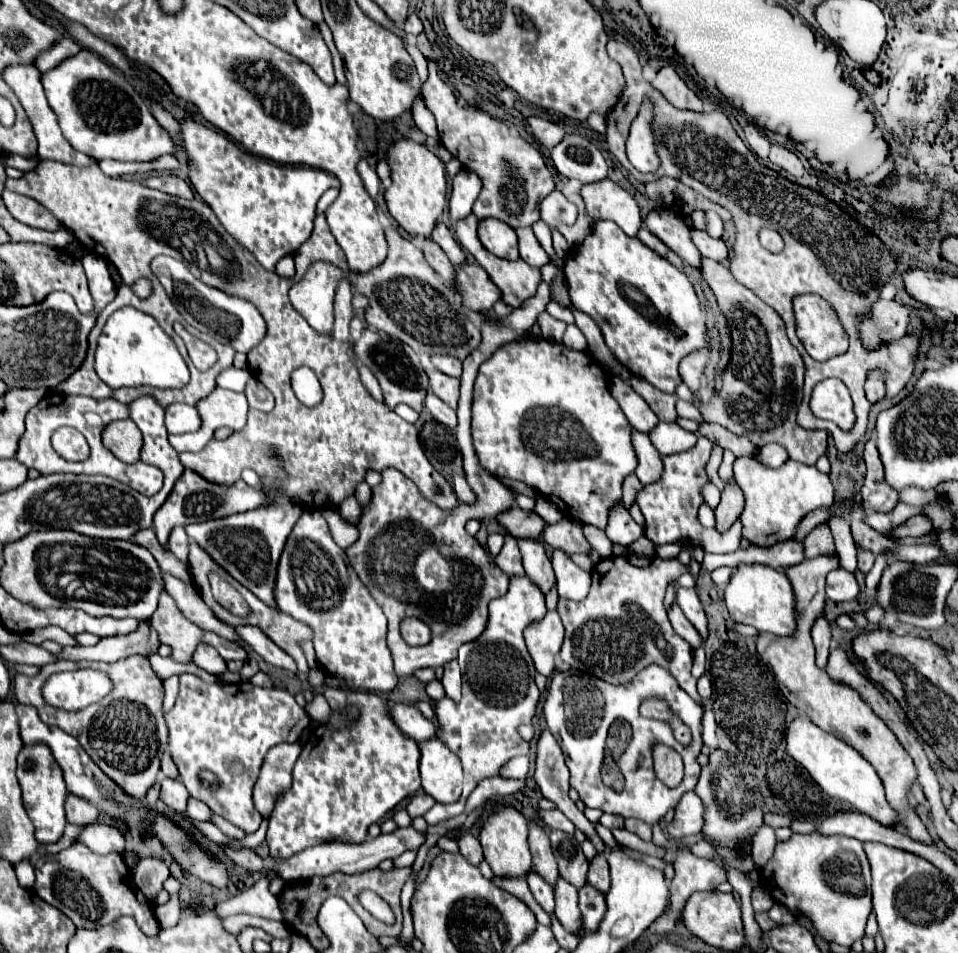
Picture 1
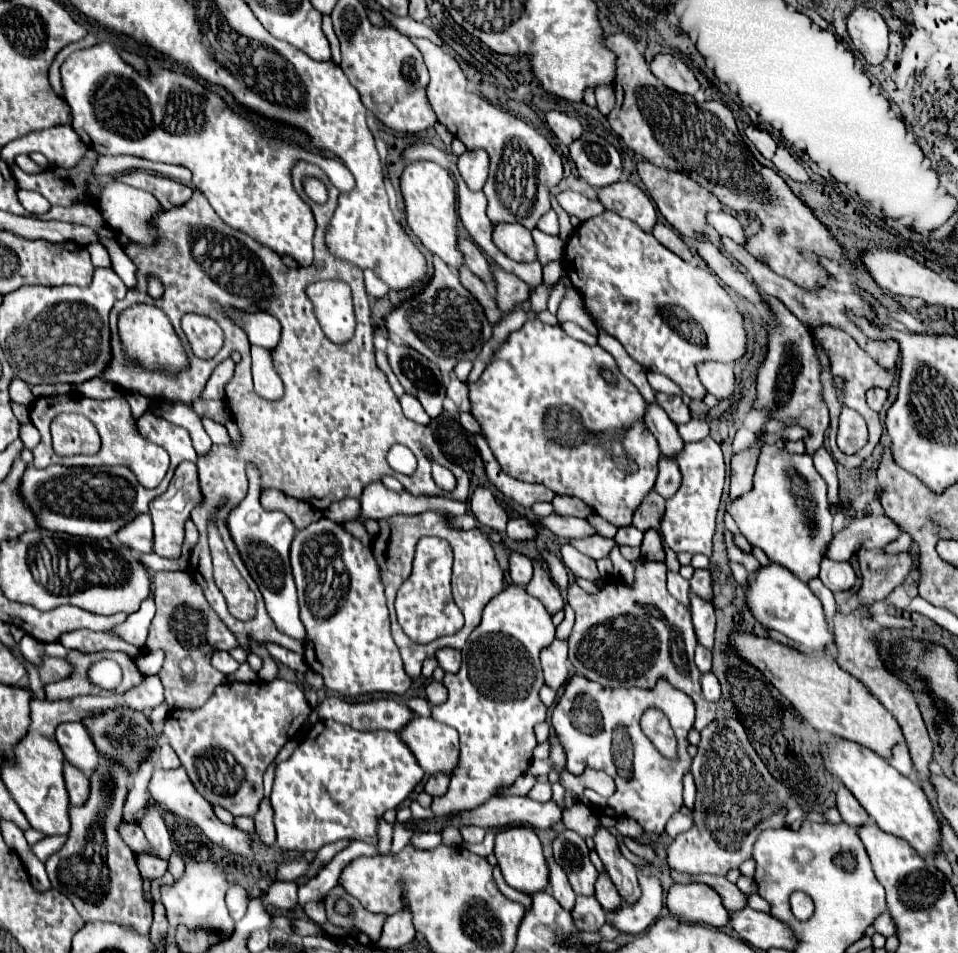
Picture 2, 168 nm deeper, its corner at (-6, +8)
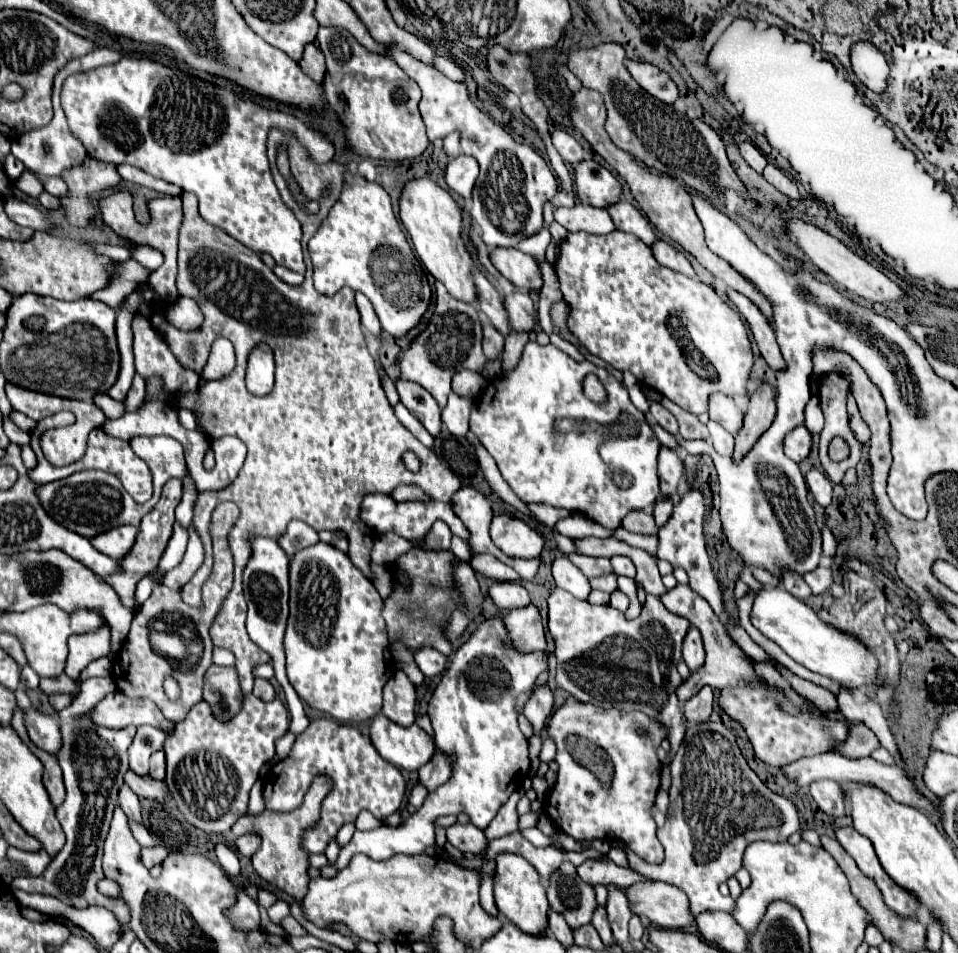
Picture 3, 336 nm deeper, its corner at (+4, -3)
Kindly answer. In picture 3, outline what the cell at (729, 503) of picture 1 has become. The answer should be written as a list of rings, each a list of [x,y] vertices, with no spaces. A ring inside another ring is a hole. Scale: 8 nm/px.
[[[767,381],[755,385],[749,409],[745,413],[743,429],[735,435],[733,459],[739,461],[739,457],[743,457],[751,449],[751,445],[755,445],[761,433],[765,433],[771,427],[775,417],[775,395],[775,389]]]

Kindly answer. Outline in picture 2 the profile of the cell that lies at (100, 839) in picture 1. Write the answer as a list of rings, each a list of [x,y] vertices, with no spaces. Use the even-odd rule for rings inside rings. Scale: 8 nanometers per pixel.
[[[121,820],[119,834],[121,834],[121,838],[125,840],[125,844],[129,844],[129,848],[135,854],[141,854],[141,852],[149,854],[149,842],[145,840],[145,834],[143,834],[143,830],[137,824],[129,824],[129,822]]]

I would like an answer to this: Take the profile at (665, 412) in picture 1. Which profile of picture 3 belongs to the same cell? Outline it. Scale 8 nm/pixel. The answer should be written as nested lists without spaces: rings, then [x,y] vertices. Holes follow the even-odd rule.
[[[651,403],[651,407],[649,407],[649,411],[651,411],[651,415],[653,415],[653,419],[665,429],[665,431],[669,431],[671,435],[677,435],[677,421],[675,421],[675,417],[663,407],[663,405],[659,405],[659,403]]]

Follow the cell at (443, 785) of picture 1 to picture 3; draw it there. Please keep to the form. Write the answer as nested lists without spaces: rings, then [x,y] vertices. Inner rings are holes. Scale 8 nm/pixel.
[[[383,713],[371,721],[369,737],[383,759],[407,771],[417,771],[431,759],[431,753],[435,753],[433,739],[421,727],[415,723],[411,727],[397,725]]]

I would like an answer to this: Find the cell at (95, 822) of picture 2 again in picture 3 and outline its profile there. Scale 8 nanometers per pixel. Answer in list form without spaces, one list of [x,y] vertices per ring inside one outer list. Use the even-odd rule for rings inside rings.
[[[111,677],[85,679],[81,681],[81,697],[77,697],[69,707],[59,711],[61,749],[55,757],[63,769],[67,797],[57,807],[57,819],[67,835],[67,843],[41,877],[35,879],[19,877],[13,881],[13,887],[23,889],[27,893],[51,895],[69,907],[83,909],[89,905],[103,905],[111,909],[117,915],[117,919],[125,925],[127,905],[123,905],[123,901],[119,899],[109,899],[101,895],[95,887],[97,881],[103,879],[103,871],[101,871],[103,841],[107,837],[109,823],[113,819],[113,811],[117,805],[117,791],[123,785],[123,773],[129,769],[127,749],[135,737],[135,727],[113,731],[87,719],[95,703],[111,691],[115,691],[115,683],[111,681]]]

